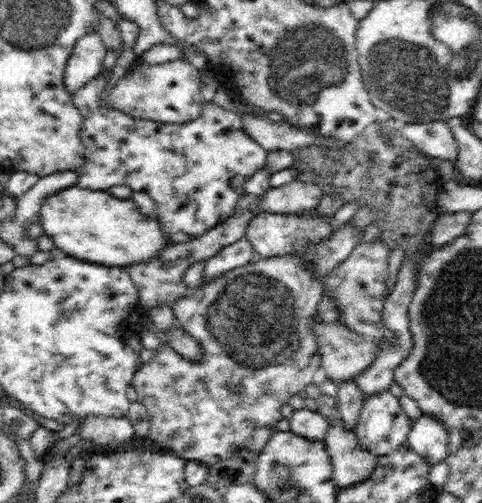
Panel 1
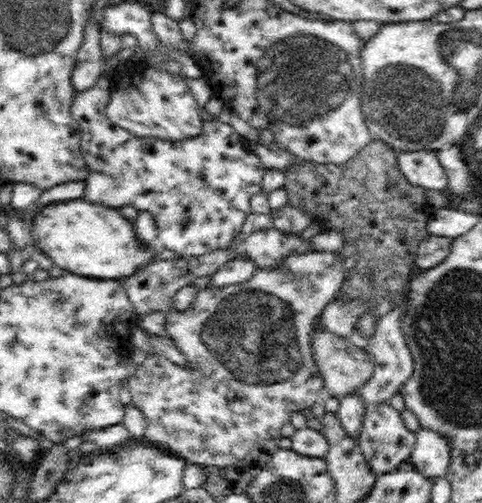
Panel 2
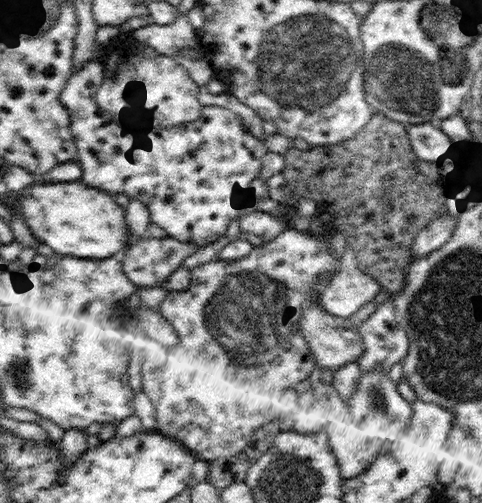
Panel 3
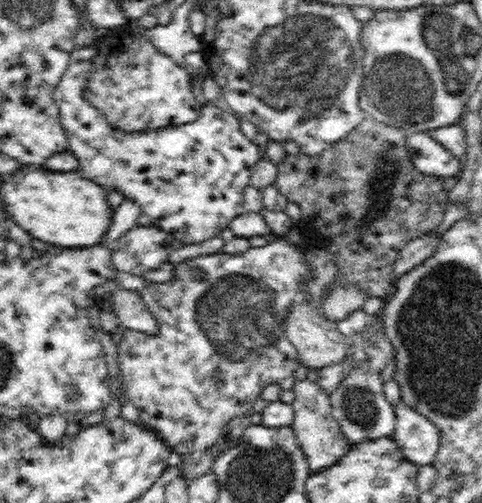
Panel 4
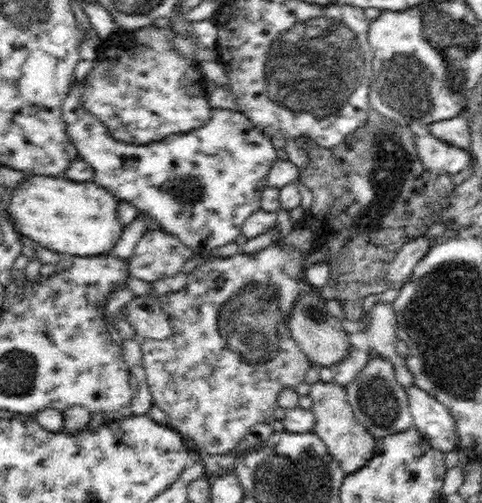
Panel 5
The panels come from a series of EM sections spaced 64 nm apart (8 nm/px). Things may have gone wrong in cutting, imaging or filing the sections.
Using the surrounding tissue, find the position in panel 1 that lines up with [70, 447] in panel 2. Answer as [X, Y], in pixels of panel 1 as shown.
[79, 437]

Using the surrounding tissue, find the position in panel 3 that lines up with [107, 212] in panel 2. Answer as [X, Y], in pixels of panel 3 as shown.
[100, 195]

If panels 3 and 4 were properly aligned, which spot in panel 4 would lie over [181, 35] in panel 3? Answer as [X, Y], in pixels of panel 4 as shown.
[178, 38]

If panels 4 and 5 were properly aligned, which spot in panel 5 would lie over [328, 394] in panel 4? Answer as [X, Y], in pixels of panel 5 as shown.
[347, 398]

